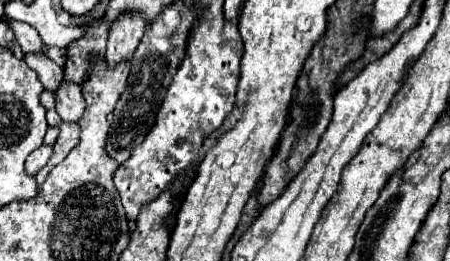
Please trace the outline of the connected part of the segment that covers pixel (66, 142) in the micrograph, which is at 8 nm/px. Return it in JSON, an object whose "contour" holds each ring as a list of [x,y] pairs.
{"contour":[[[60,123],[60,137],[58,137],[58,141],[54,143],[54,151],[52,151],[52,157],[50,157],[50,161],[36,173],[36,183],[38,183],[38,189],[42,187],[42,183],[44,183],[44,179],[46,179],[46,175],[58,165],[58,163],[62,163],[64,159],[66,159],[66,155],[78,145],[78,141],[80,141],[80,125],[78,123]]]}

